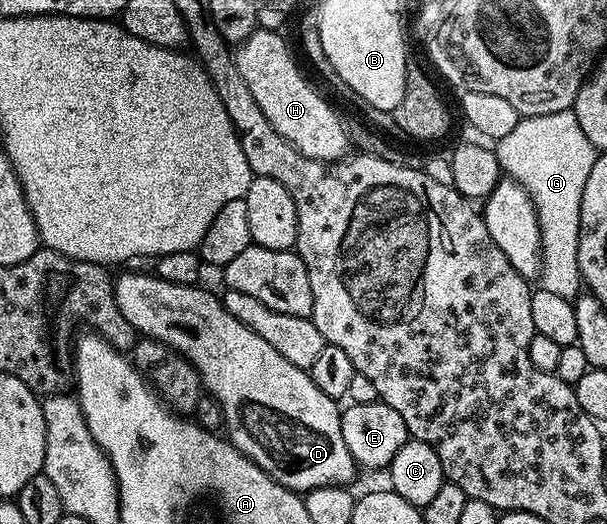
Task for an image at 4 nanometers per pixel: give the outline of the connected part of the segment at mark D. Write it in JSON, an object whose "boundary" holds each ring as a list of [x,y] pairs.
{"boundary":[[[147,273],[116,276],[115,305],[136,334],[165,343],[193,363],[204,390],[221,407],[231,445],[277,483],[300,495],[317,487],[350,486],[357,466],[341,435],[336,398],[325,395],[308,370],[293,367],[261,335],[237,323],[216,294],[199,289],[198,284],[165,283]]]}

